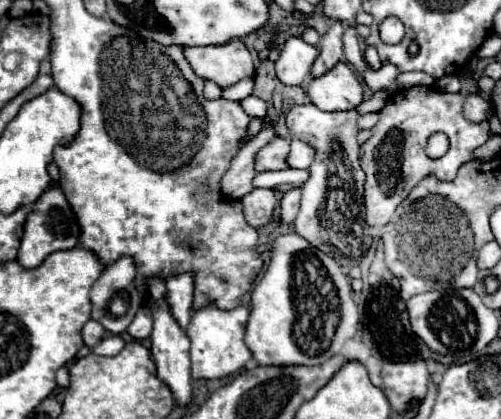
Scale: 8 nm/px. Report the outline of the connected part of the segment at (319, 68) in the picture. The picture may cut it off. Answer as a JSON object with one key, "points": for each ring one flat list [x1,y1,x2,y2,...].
{"points":[[334,21,332,27,328,29,328,33,322,37,322,49,320,49,318,59,314,61,314,67,312,67,312,71,310,71,310,79,322,77,322,75,328,73,336,63,342,61,342,57,344,57,342,33,344,33,344,25,342,25,340,21]]}

